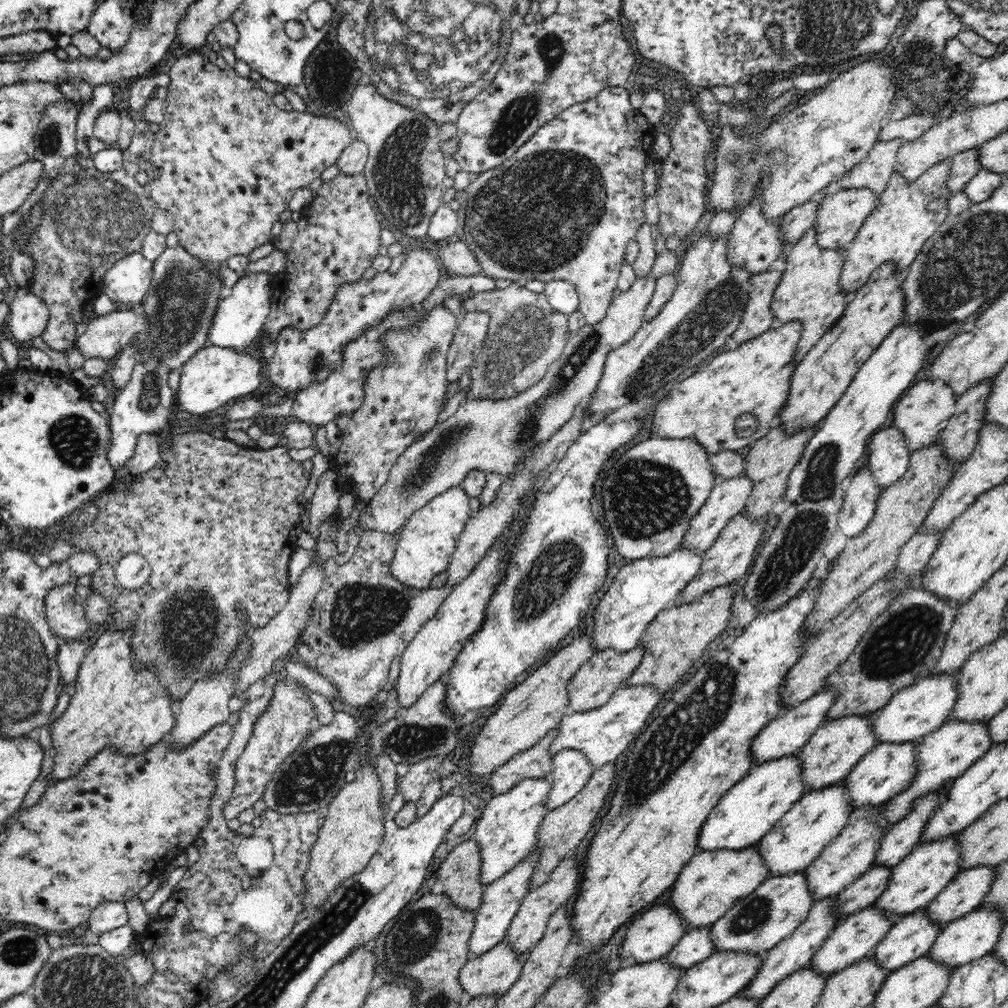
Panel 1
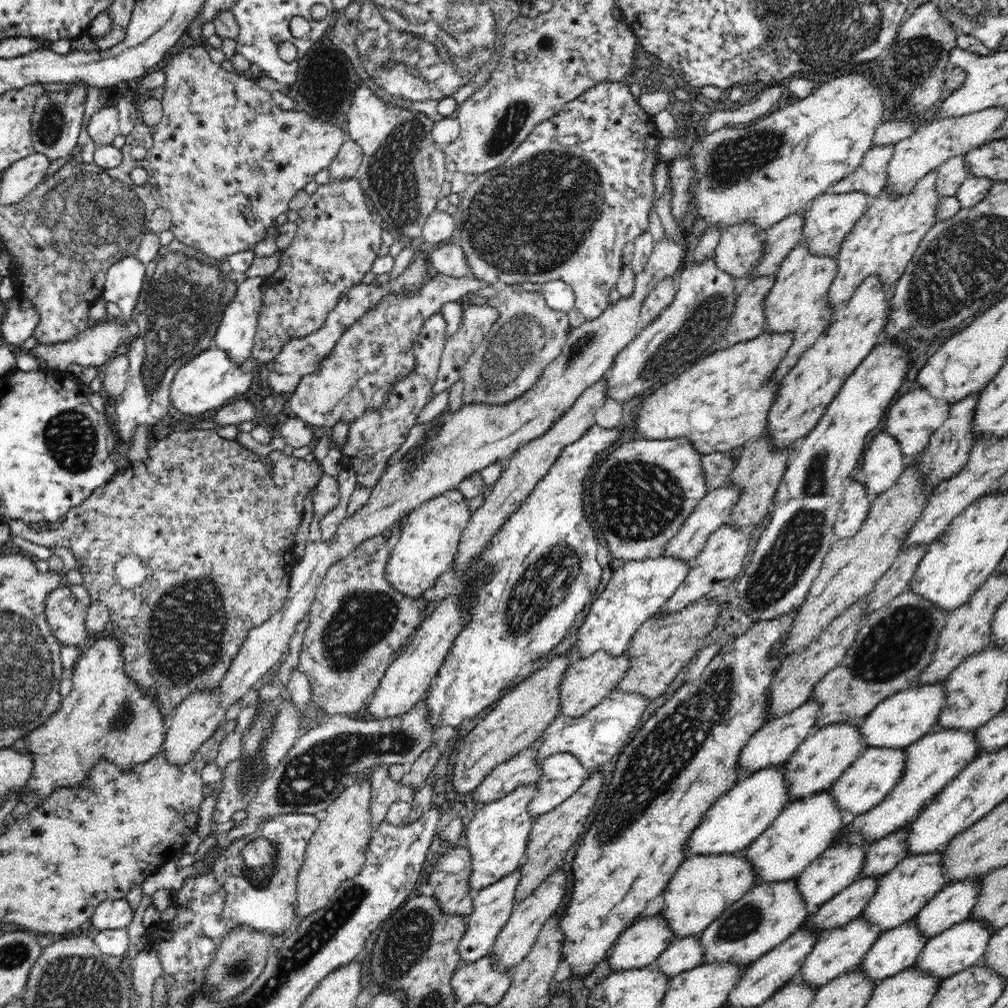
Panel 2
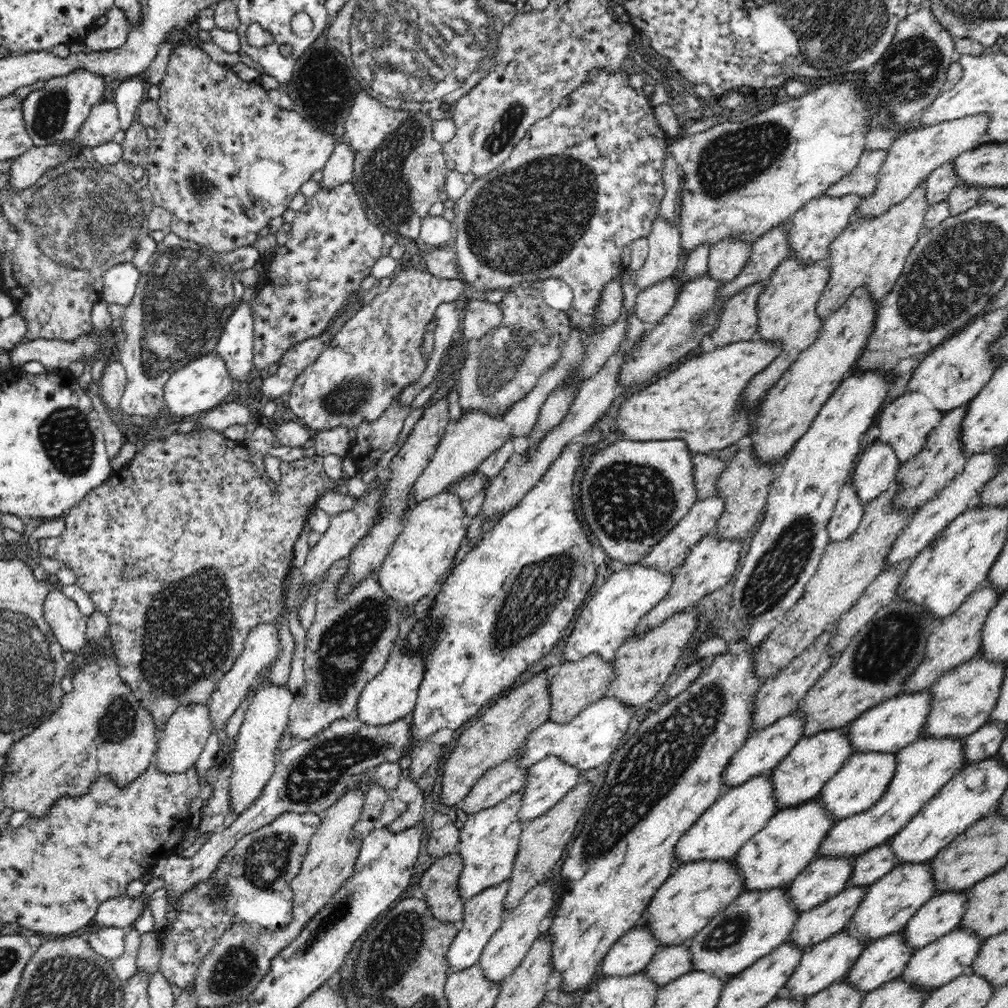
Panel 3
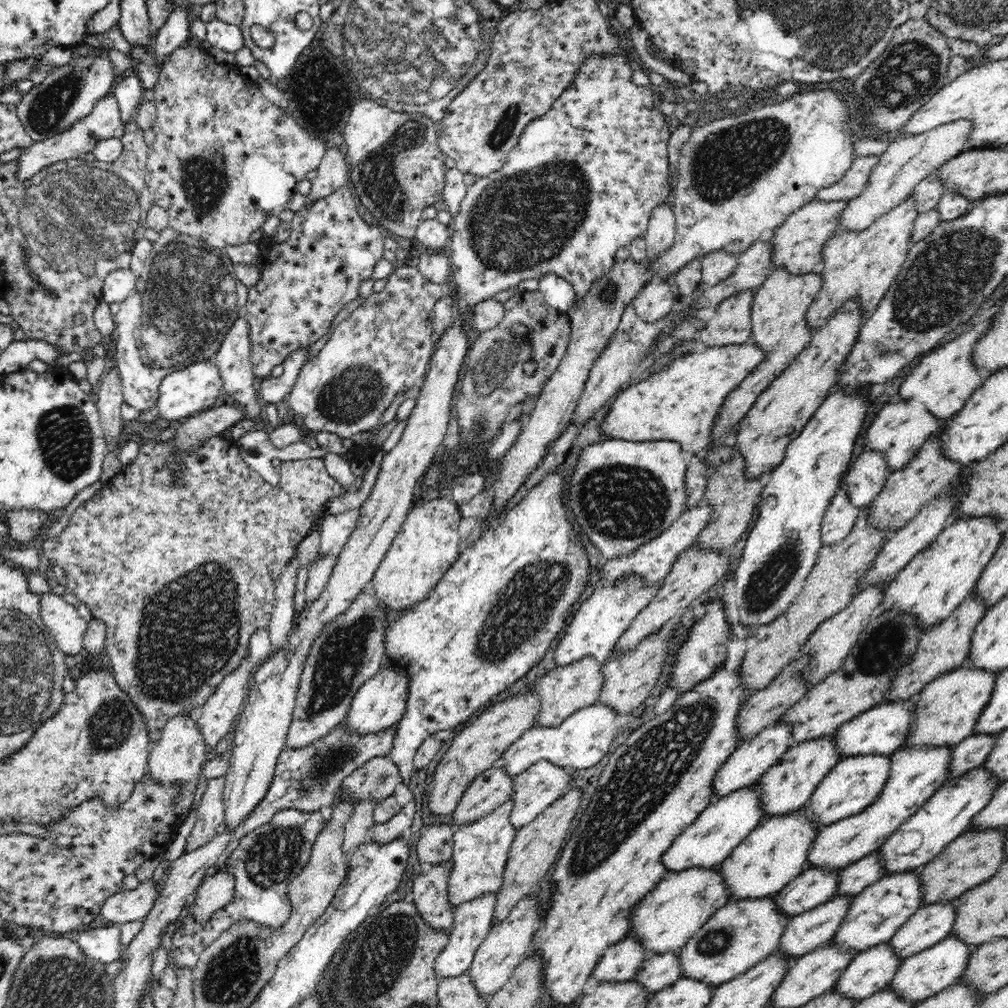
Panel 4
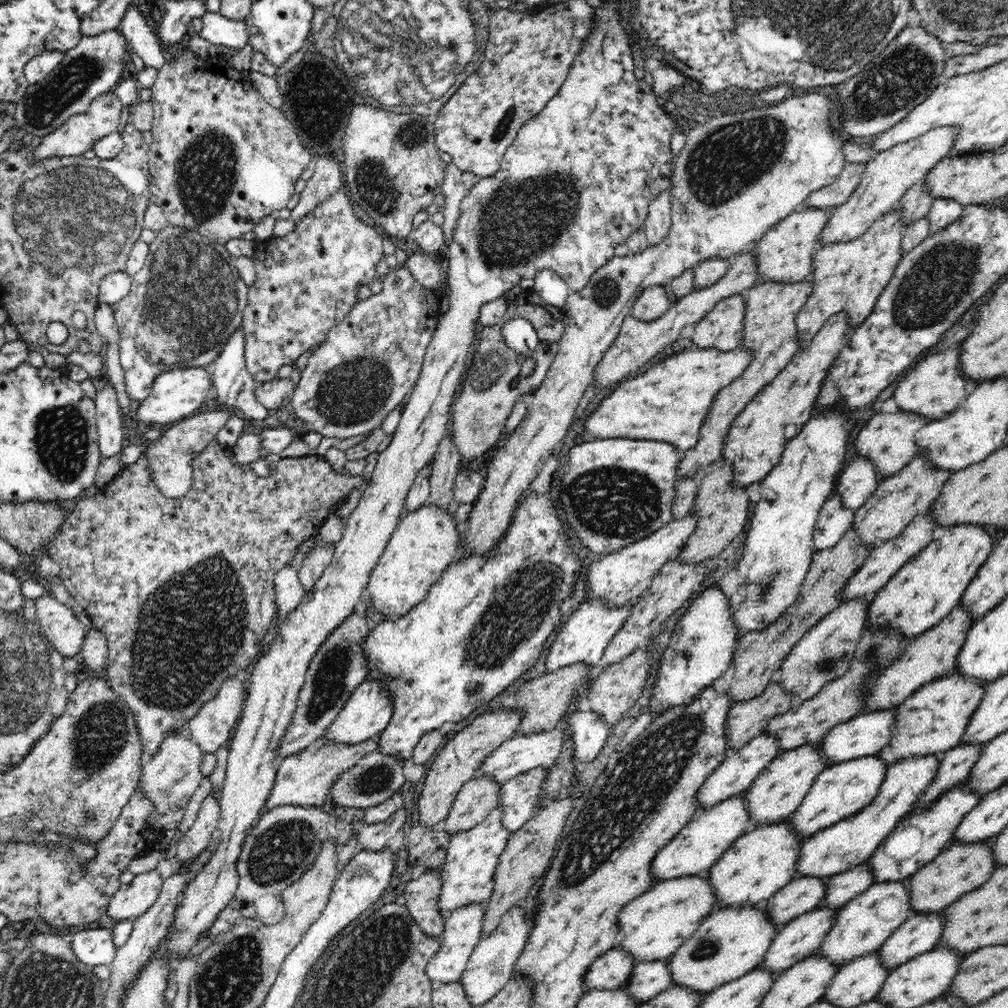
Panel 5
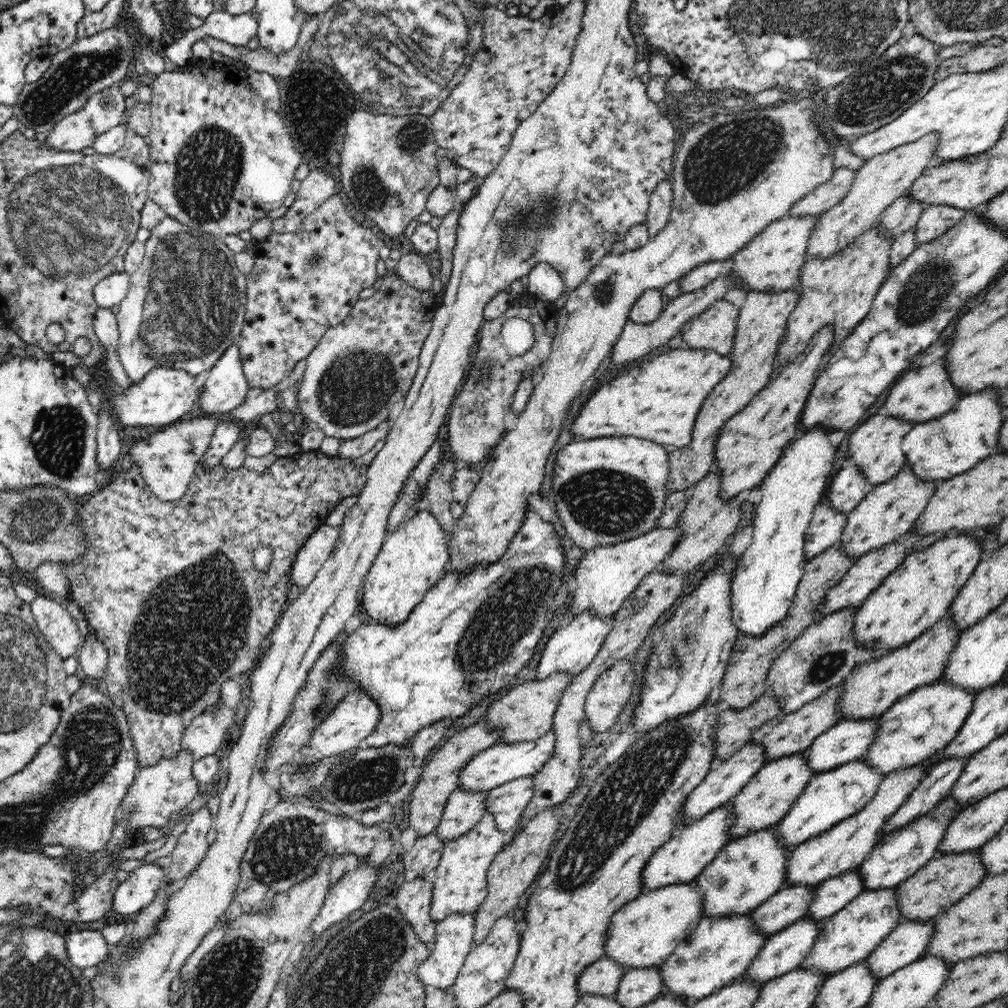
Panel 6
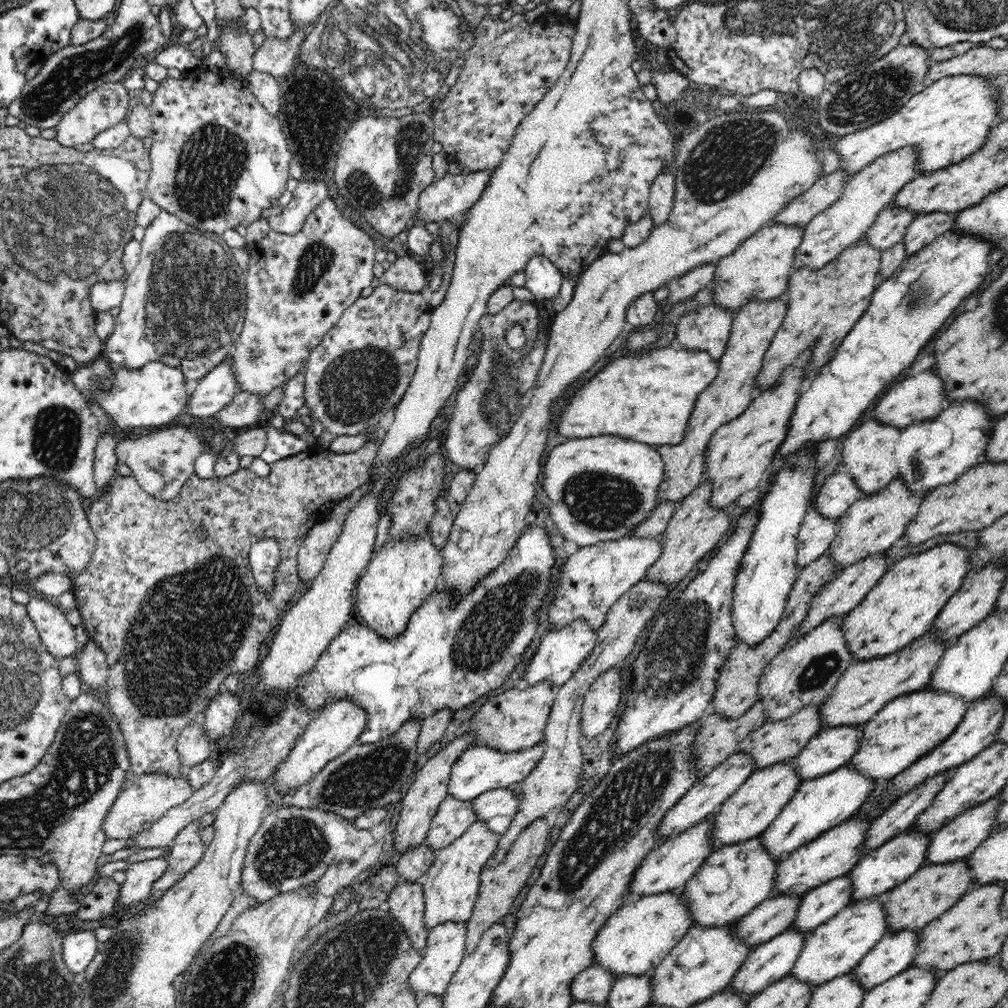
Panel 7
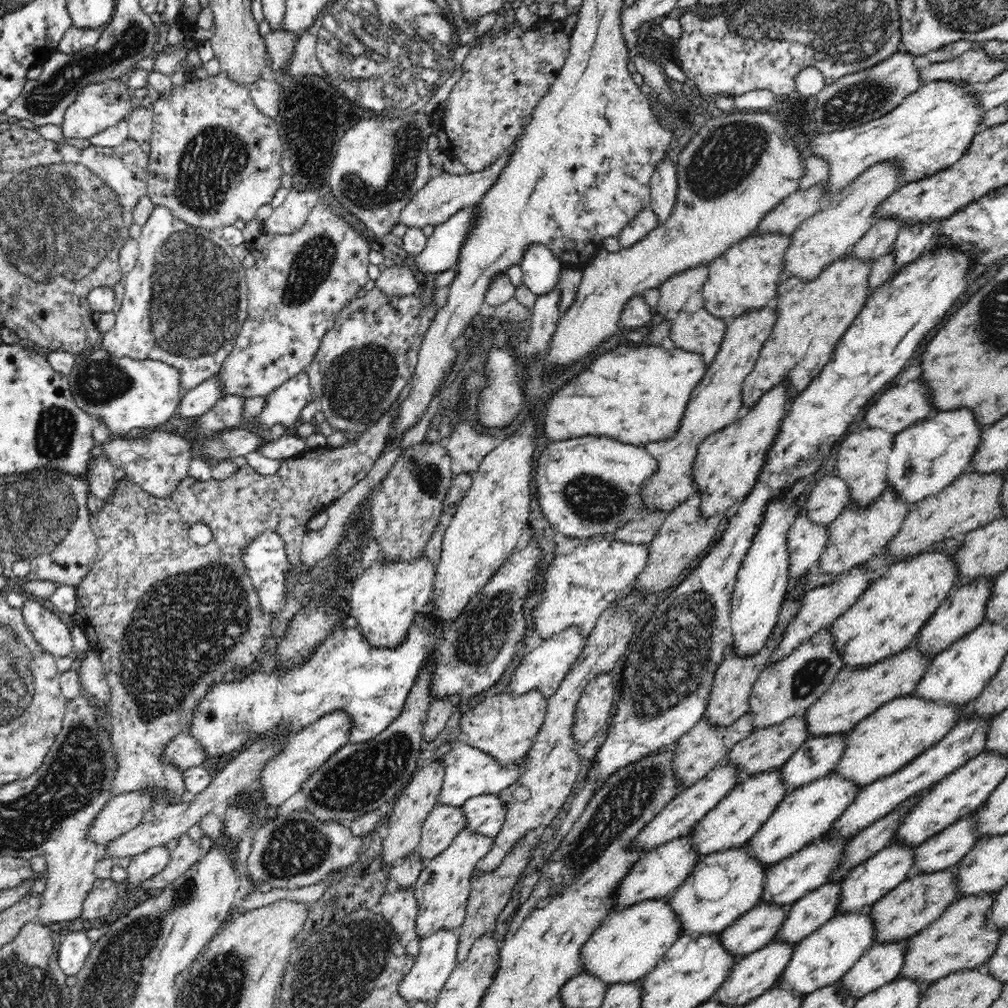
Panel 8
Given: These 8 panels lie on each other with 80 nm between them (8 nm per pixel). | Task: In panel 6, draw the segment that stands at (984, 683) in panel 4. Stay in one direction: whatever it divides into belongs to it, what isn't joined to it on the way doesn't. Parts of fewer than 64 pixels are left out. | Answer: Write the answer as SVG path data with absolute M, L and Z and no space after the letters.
M947 680L918 687L895 702L879 716L879 731L875 743L866 756L868 765L880 769L884 775L896 769L918 765L942 752L956 738L966 722L978 692L968 692Z

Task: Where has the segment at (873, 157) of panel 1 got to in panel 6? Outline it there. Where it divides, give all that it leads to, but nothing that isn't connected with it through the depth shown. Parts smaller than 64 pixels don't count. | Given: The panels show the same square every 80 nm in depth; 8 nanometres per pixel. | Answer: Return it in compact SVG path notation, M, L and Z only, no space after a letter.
M843 166L837 168L827 183L821 184L804 196L799 203L796 203L790 211L790 215L806 216L811 214L815 216L830 210L848 194L856 178L856 173L857 170L852 168L844 168Z

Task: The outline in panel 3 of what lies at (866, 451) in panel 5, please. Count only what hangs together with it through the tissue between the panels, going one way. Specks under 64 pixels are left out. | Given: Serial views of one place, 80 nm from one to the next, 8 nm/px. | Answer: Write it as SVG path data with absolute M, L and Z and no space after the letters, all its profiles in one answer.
M906 392L882 409L879 418L880 436L877 440L883 440L894 448L898 462L906 462L908 459L916 456L925 447L928 435L940 424L943 416L944 412L937 410L932 401L921 392Z

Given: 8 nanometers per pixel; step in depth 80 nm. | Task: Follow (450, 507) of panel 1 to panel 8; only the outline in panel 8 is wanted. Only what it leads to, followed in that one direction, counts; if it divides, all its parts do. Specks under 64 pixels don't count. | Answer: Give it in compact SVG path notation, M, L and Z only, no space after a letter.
M424 552L420 557L410 560L383 560L378 558L366 570L361 571L360 576L353 582L351 596L348 601L350 610L349 622L357 625L370 644L376 646L396 646L404 640L408 629L412 627L416 616L426 612L426 604L432 599L435 587L436 564L434 564Z

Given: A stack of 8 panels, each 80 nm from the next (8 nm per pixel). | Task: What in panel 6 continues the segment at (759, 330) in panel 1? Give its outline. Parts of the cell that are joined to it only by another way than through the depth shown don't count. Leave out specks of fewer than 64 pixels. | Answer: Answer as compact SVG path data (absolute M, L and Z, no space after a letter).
M720 299L707 311L687 322L681 331L686 347L712 349L726 356L733 353L739 308Z

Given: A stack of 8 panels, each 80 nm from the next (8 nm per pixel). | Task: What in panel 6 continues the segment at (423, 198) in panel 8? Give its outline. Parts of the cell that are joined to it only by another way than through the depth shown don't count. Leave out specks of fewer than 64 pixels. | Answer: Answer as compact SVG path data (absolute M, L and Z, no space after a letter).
M473 176L471 181L467 183L460 183L455 191L438 185L436 190L433 190L428 195L426 208L434 216L446 216L450 210L454 208L462 208L462 206L476 194L476 188L484 178Z

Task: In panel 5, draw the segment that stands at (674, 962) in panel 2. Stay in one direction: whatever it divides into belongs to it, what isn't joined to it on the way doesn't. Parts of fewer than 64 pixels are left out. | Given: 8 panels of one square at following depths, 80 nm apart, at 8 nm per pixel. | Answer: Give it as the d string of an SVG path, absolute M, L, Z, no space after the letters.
M670 959L637 962L626 984L636 1003L648 1003L674 985Z

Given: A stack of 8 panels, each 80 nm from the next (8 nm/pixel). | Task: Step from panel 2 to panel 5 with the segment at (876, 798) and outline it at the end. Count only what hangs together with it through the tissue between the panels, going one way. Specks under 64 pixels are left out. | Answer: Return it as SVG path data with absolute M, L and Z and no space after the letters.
M864 756L824 769L809 788L803 803L790 816L793 828L806 838L836 822L859 813L876 798L888 766L879 756Z

